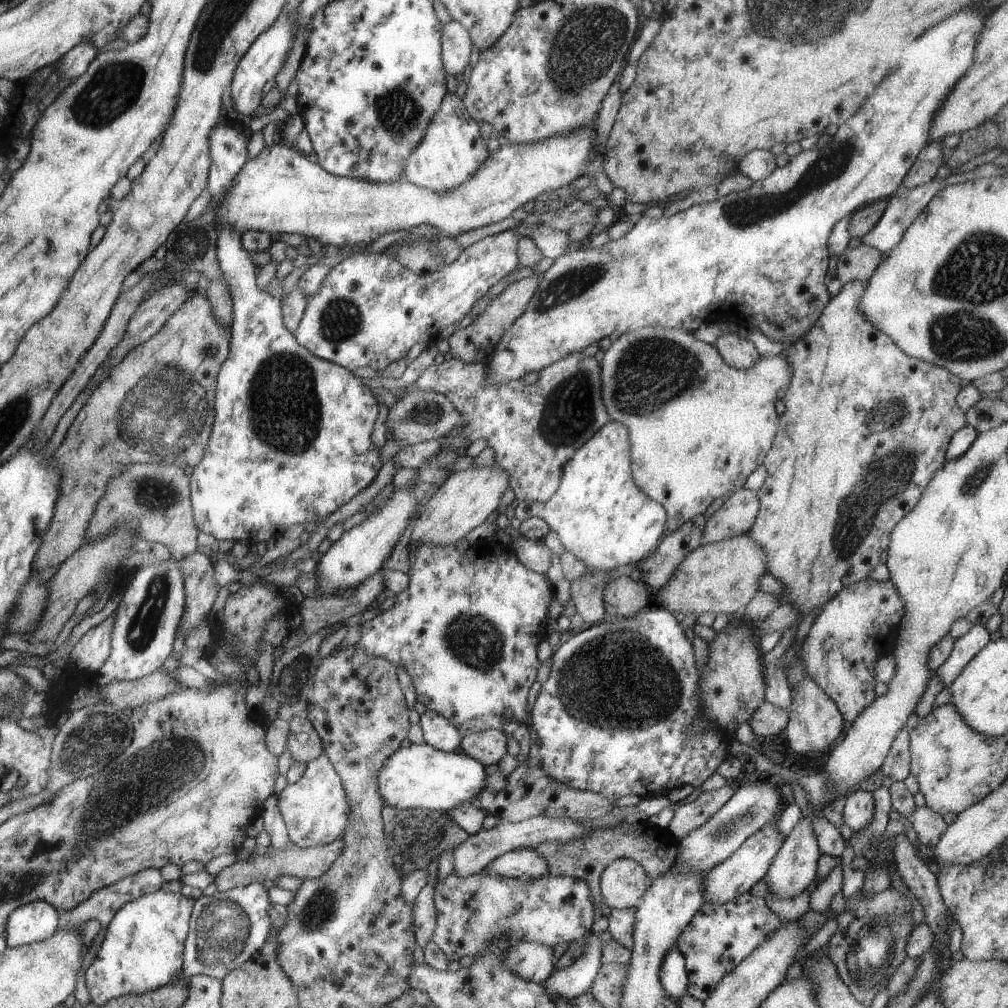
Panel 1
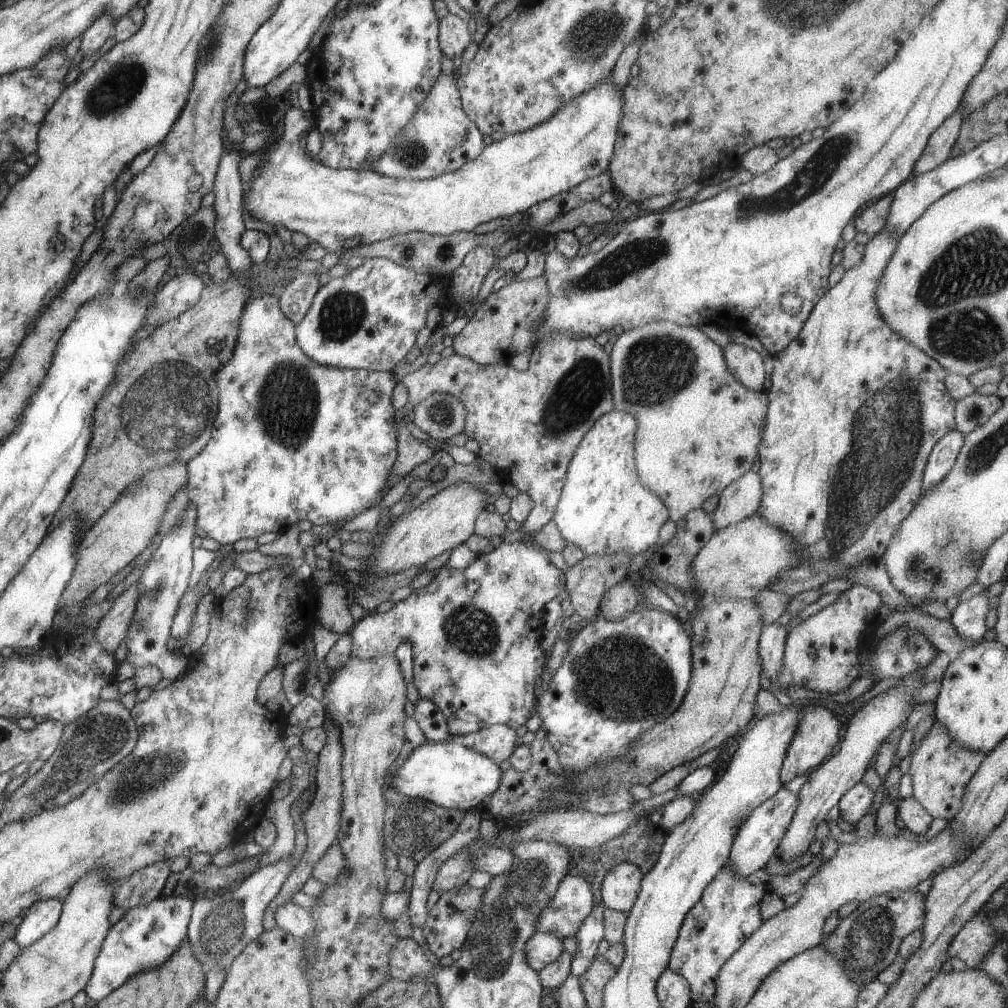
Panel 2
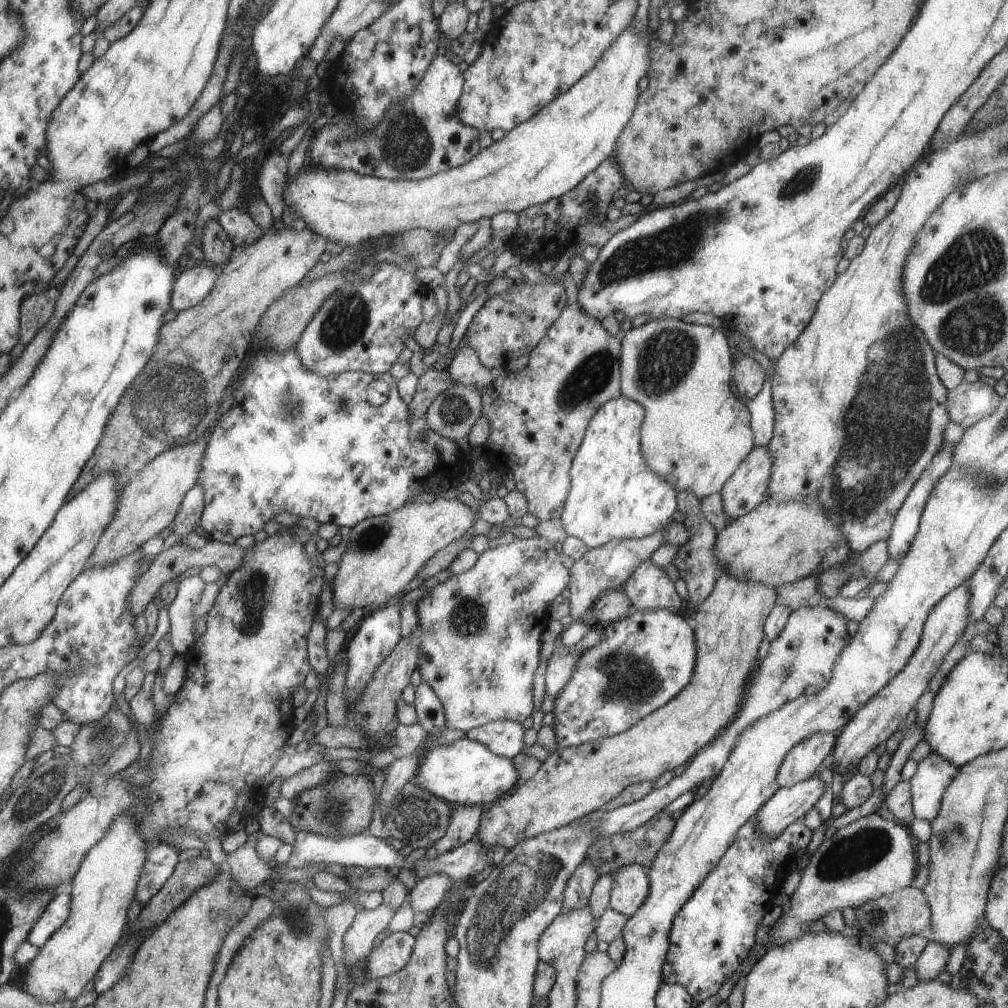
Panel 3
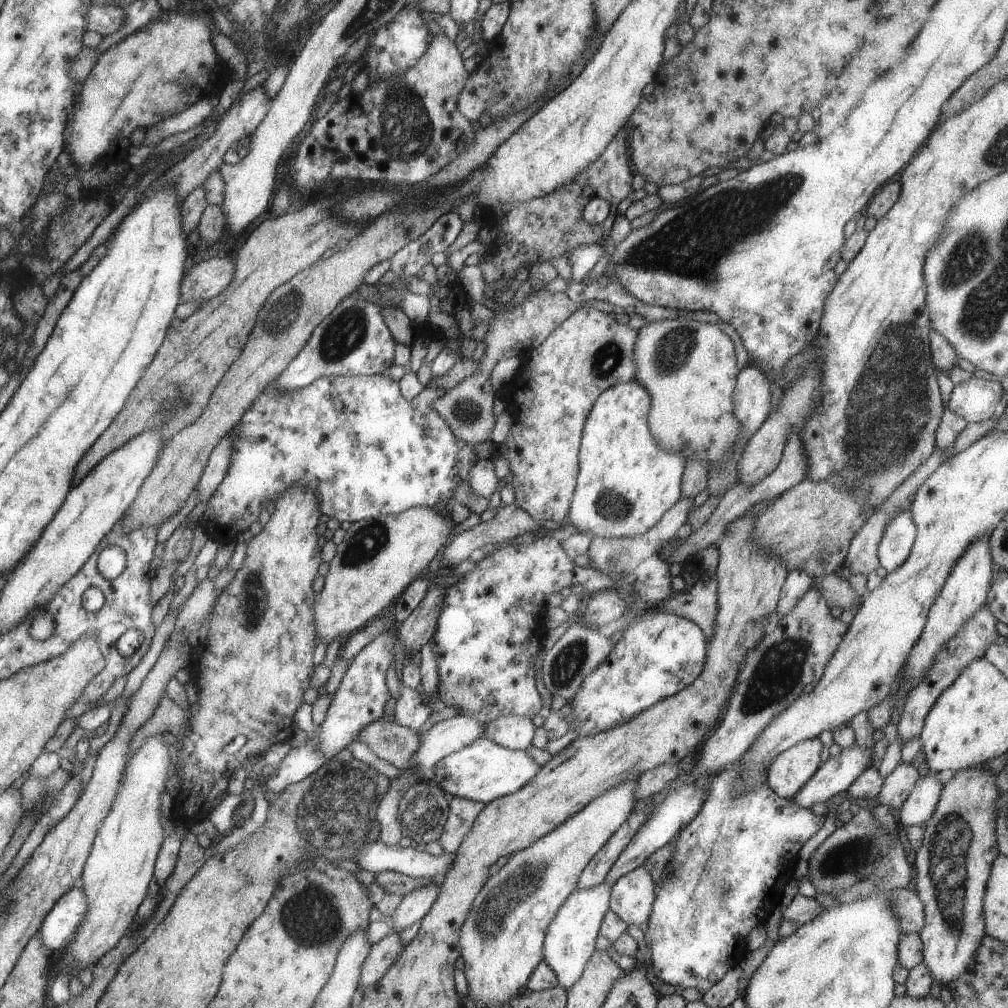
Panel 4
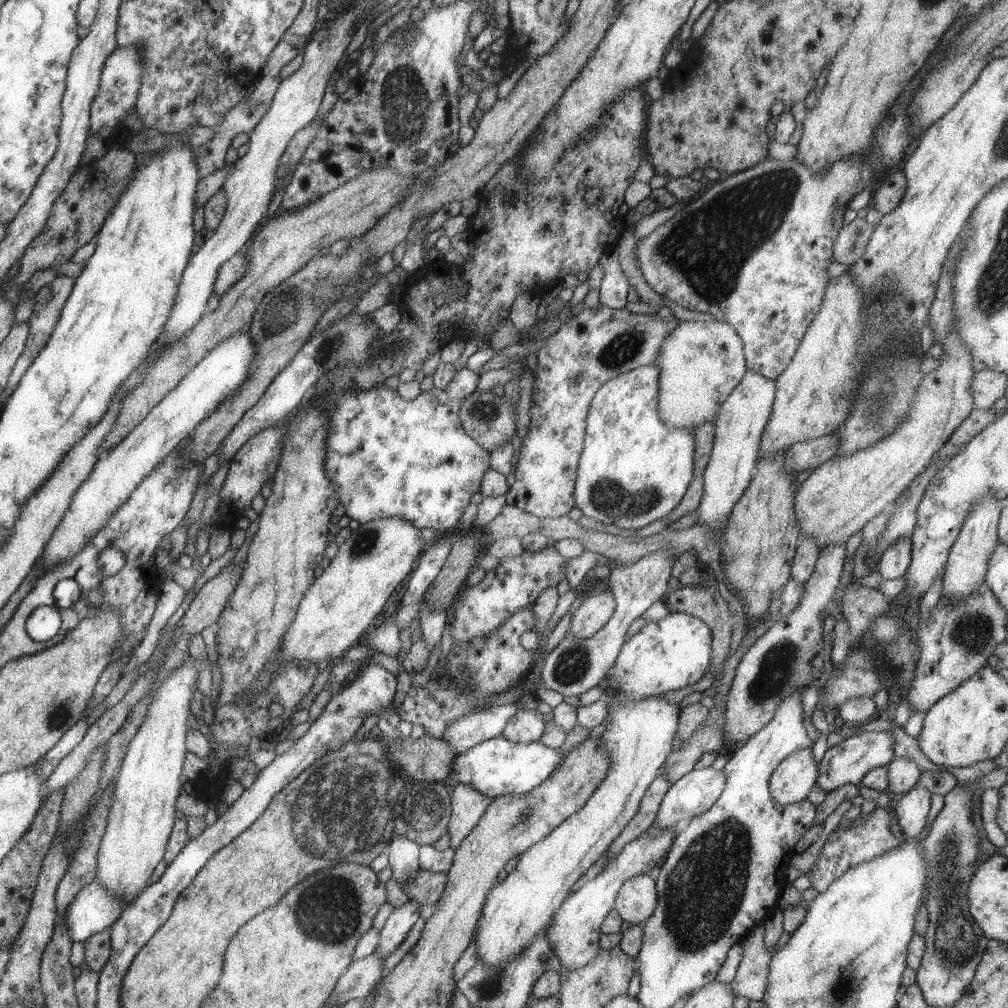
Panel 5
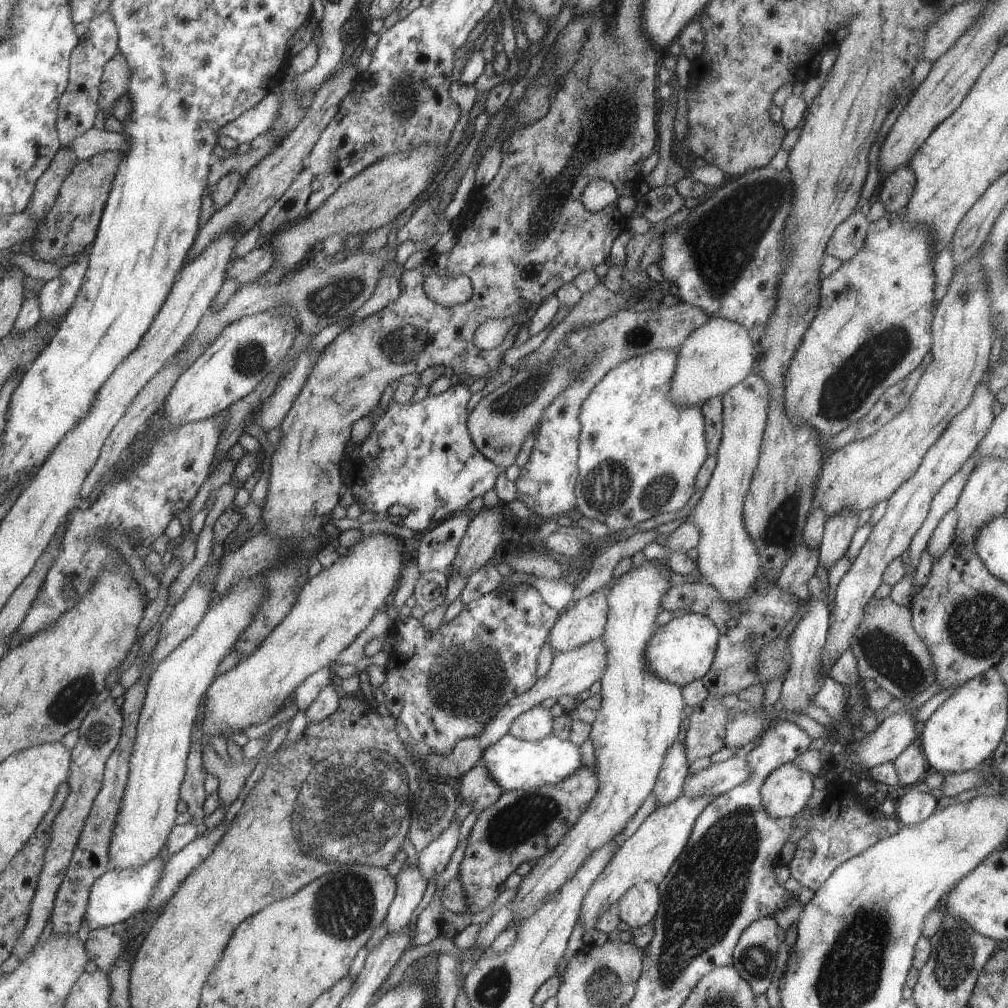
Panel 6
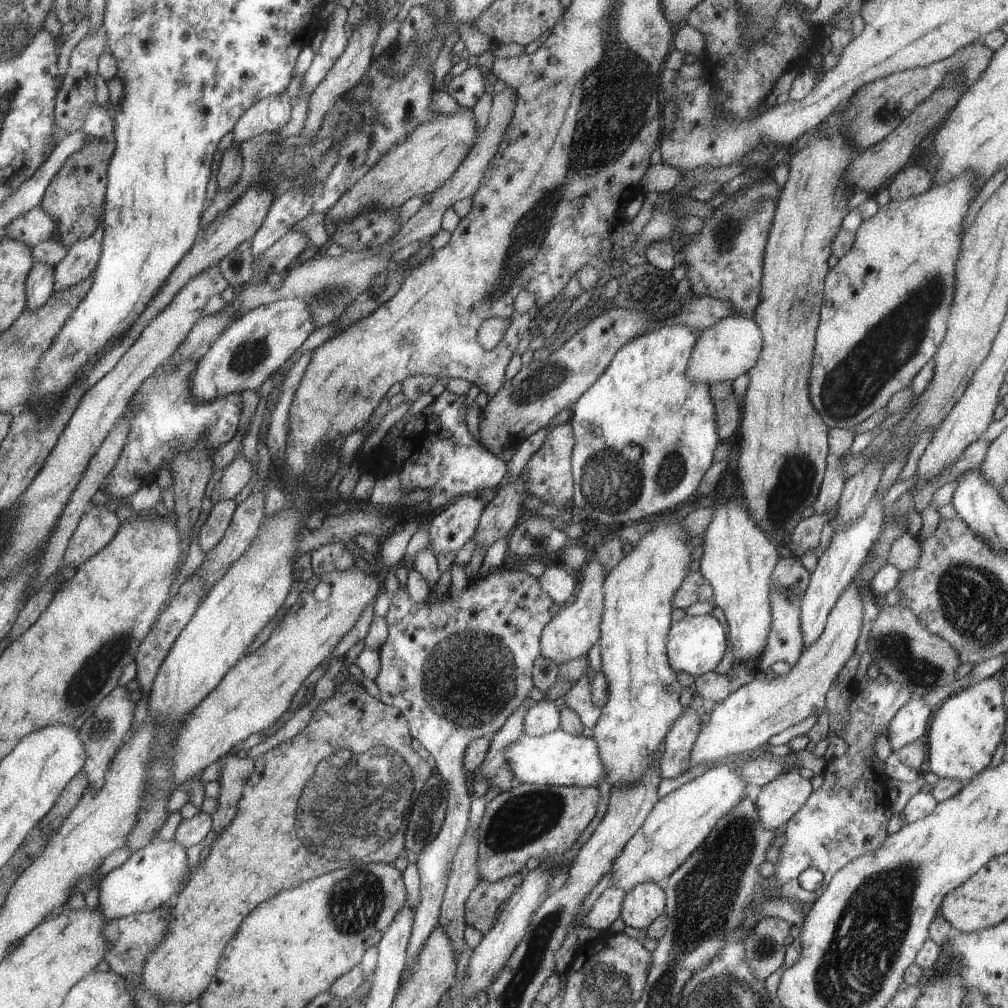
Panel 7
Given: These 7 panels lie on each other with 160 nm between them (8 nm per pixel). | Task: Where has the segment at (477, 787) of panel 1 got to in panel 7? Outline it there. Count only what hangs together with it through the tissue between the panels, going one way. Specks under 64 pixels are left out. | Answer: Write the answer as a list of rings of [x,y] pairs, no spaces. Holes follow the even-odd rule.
[[[556,729],[541,737],[522,734],[510,748],[506,749],[505,754],[516,783],[589,787],[598,786],[608,777],[596,740],[583,735],[571,735],[562,729]]]

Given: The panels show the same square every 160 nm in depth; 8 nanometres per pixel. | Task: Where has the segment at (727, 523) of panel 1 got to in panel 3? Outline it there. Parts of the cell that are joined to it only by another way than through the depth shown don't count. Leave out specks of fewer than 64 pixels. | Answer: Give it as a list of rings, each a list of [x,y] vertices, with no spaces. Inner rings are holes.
[[[754,447],[739,464],[720,492],[724,512],[729,520],[736,520],[752,512],[768,498],[772,459],[766,447]]]

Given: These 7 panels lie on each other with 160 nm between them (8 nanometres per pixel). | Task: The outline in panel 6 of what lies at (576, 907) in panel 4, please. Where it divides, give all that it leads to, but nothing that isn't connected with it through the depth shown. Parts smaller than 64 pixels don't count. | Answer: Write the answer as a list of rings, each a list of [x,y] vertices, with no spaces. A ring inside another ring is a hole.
[[[682,794],[674,802],[656,807],[647,816],[636,832],[622,846],[619,846],[604,872],[593,882],[581,906],[580,924],[584,926],[586,932],[596,929],[595,926],[601,914],[622,898],[631,886],[646,881],[653,882],[655,885],[662,882],[678,855],[684,850],[693,831],[695,820],[711,800],[711,797],[692,798]]]

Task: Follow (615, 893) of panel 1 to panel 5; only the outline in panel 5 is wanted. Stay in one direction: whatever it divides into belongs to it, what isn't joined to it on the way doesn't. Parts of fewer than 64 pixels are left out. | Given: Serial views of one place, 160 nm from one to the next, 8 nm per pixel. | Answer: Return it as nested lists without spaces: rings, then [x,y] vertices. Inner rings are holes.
[[[642,874],[624,882],[618,892],[615,908],[622,921],[643,925],[655,912],[657,899],[654,874]]]

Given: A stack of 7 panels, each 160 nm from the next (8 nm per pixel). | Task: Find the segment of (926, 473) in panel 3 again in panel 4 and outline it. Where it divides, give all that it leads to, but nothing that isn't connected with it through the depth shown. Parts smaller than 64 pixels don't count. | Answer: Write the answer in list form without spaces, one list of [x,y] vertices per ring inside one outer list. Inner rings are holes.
[[[909,509],[898,513],[883,532],[877,555],[882,567],[891,573],[910,554],[917,530]]]

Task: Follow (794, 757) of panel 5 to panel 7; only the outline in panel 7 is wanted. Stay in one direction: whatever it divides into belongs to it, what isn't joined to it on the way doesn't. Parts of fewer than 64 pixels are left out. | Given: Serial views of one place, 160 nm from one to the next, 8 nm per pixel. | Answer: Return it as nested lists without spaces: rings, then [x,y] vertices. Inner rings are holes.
[[[798,768],[790,769],[779,774],[774,780],[767,782],[764,786],[761,786],[760,793],[756,798],[756,806],[758,807],[758,814],[760,820],[769,829],[775,829],[786,824],[802,806],[814,788],[810,783],[810,779],[804,778]]]

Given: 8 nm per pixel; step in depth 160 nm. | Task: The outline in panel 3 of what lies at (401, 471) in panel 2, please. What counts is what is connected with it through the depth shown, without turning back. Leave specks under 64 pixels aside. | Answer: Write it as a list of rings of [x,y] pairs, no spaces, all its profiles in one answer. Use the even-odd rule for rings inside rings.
[[[434,369],[426,372],[419,377],[417,389],[412,399],[409,402],[408,408],[410,409],[410,421],[421,419],[425,416],[426,410],[430,403],[438,396],[438,393],[444,392],[446,387],[454,384],[446,370],[435,371]]]

